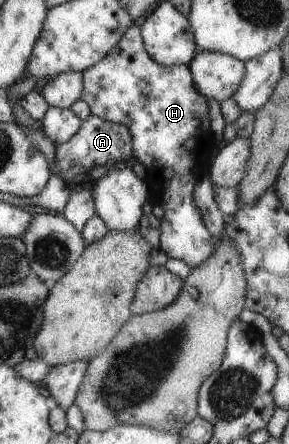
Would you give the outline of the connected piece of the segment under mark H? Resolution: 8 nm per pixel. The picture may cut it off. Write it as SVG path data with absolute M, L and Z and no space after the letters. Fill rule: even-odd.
M132 24L104 59L81 72L83 89L80 99L88 103L91 114L125 125L130 130L133 155L147 169L144 181L149 195L165 211L161 220L159 249L169 258L184 261L190 269L200 267L214 253L214 236L208 231L196 207L196 187L200 176L210 169L218 141L210 128L210 101L195 86L190 66L168 67L156 63L146 51L140 27Z

